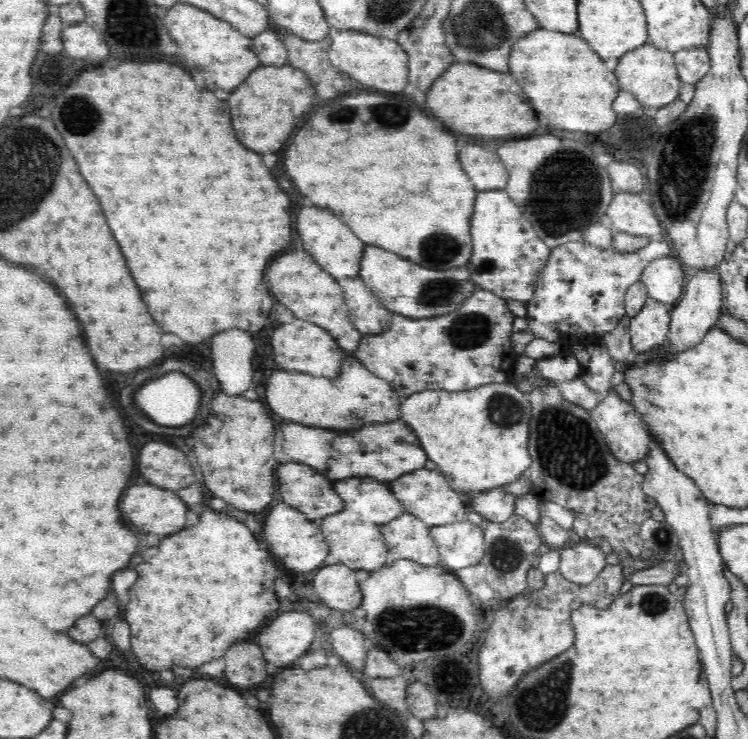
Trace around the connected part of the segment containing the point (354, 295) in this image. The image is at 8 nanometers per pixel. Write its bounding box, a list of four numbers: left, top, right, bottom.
[339,277,394,335]

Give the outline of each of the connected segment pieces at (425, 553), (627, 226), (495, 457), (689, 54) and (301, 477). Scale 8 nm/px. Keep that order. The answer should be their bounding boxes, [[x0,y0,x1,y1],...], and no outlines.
[[379,513,440,567],[606,191,664,241],[399,383,531,495],[673,48,709,84],[275,462,345,521]]

